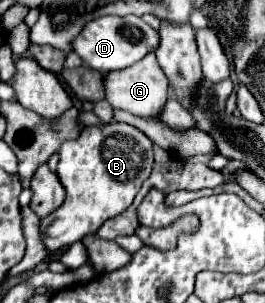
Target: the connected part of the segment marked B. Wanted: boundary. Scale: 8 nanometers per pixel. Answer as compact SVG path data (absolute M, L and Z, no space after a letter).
M109 122L103 128L87 126L79 138L63 142L59 150L57 176L67 192L65 202L41 220L41 234L47 250L83 240L101 228L115 214L125 212L143 180L151 174L153 150L151 140L137 128L121 122Z

